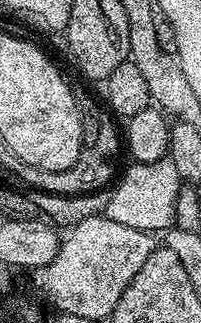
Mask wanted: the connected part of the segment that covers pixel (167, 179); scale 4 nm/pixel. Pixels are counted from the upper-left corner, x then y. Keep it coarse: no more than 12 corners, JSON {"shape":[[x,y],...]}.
{"shape":[[169,159],[131,163],[104,215],[141,232],[174,224]]}

